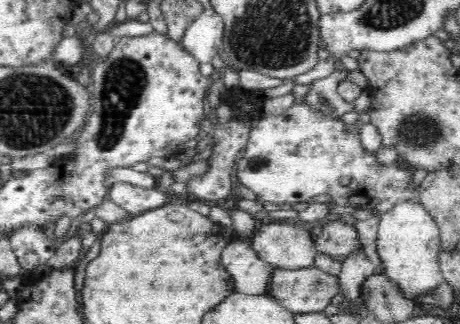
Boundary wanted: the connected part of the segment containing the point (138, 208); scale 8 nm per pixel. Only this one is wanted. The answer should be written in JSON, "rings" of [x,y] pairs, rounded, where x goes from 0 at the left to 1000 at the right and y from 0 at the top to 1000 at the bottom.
{"rings":[[[243,562],[233,577],[233,611],[270,639],[283,660],[298,664],[330,639],[352,636],[363,623],[363,599],[343,580],[317,583],[291,574],[283,562]]]}

